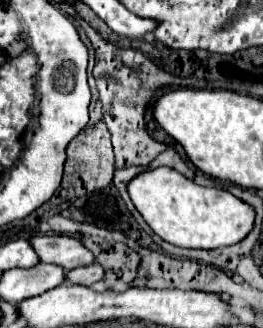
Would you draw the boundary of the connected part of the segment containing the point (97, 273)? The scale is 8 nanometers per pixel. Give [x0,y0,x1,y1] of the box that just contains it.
[65,264,103,286]

